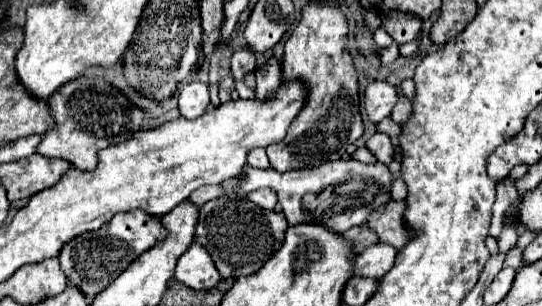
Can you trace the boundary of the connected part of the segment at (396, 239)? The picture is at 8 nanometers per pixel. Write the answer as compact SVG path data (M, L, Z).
M386 202L382 208L374 210L368 216L368 228L374 230L378 234L378 242L390 244L394 248L402 248L408 238L410 238L410 230L406 230L404 222L402 222L402 214L404 214L406 206L404 202Z

